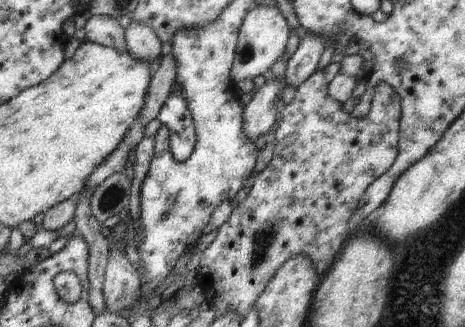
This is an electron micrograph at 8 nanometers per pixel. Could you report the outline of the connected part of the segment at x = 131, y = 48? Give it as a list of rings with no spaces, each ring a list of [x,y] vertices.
[[[131,20],[125,29],[125,42],[128,54],[140,62],[151,64],[162,55],[160,39],[146,24]]]

